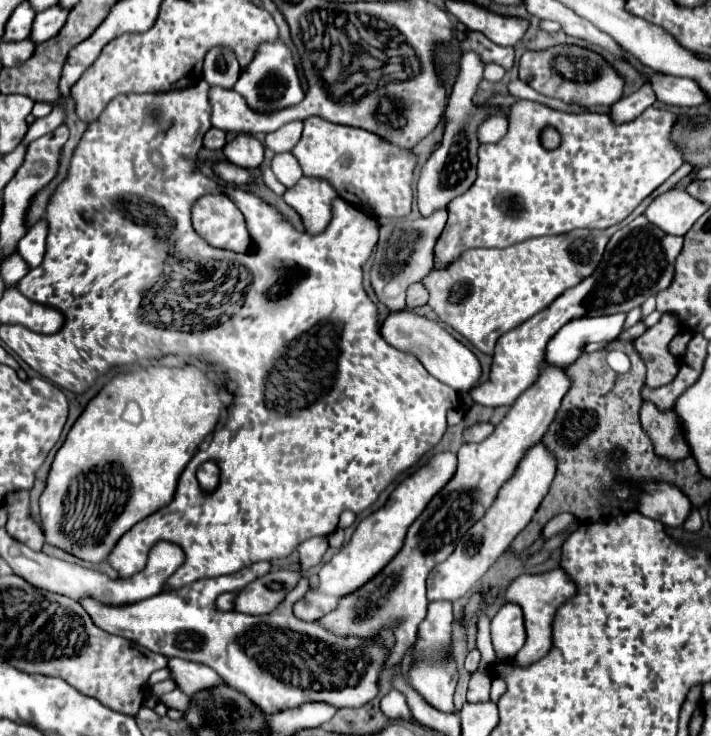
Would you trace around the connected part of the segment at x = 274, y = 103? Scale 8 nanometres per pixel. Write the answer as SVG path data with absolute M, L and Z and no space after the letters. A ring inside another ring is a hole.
M276 40L274 44L262 44L258 48L254 60L242 70L234 90L240 96L244 96L246 104L254 112L260 112L260 114L270 114L270 112L294 106L304 98L300 78L298 78L298 70L294 66L292 52L280 40Z

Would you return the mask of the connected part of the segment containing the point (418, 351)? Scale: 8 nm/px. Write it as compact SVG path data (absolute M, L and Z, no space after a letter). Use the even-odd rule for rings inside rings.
M404 308L404 310L396 310L396 312L390 312L386 316L386 320L382 322L382 328L380 328L380 334L382 338L394 346L394 348L400 348L402 352L406 354L412 354L416 356L422 366L434 376L438 378L440 382L448 384L450 388L454 388L456 392L468 392L480 378L482 374L482 368L480 368L480 362L478 358L474 356L472 350L468 350L464 344L460 344L456 338L452 338L440 324L436 324L434 320L428 320L424 316L418 316L414 314L412 310Z

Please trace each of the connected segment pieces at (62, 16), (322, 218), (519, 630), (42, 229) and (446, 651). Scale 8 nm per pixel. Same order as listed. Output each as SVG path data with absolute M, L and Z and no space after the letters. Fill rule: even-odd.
M52 6L40 14L36 14L34 24L32 24L32 32L30 32L30 40L34 44L42 44L48 38L56 36L60 32L60 28L64 26L68 16L68 10L60 8L60 6Z
M302 178L296 186L288 188L284 200L302 216L306 232L322 232L330 222L330 202L338 194L326 180Z
M506 602L500 606L492 618L492 646L496 652L496 662L512 660L526 642L524 614L518 604Z
M46 220L36 222L24 238L18 242L18 252L28 262L30 268L36 268L44 258L44 244L46 244Z
M430 602L428 614L420 624L418 640L412 646L412 664L410 664L410 684L422 694L422 698L438 710L454 712L452 694L458 682L458 668L452 656L452 602Z

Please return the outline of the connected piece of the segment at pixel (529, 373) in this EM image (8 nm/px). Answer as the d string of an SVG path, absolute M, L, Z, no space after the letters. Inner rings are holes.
M638 216L628 226L620 228L608 242L604 258L596 274L588 276L578 286L566 290L552 306L534 314L528 322L522 322L516 330L502 334L496 342L496 352L490 368L490 378L470 392L472 400L484 406L512 406L514 400L530 388L542 368L544 350L548 340L570 320L588 316L604 316L616 312L628 312L638 308L646 298L660 290L666 290L674 278L674 260L682 250L682 236L670 236L650 224L644 216Z

